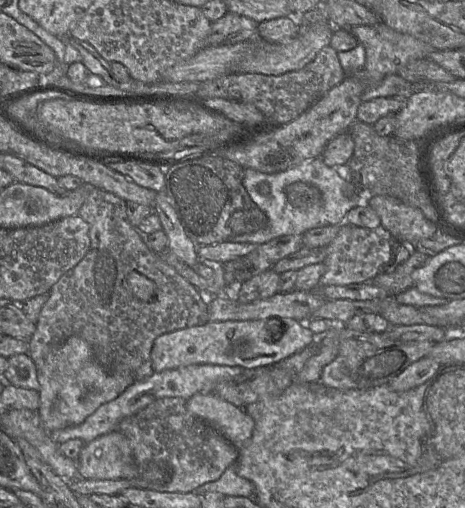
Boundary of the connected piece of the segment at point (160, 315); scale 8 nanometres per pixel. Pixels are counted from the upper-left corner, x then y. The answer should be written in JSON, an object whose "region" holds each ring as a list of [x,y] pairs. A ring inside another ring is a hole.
{"region":[[[94,187],[85,199],[79,215],[89,224],[90,249],[49,291],[49,298],[36,322],[36,330],[27,341],[27,353],[38,368],[43,365],[52,347],[69,337],[78,336],[90,345],[94,358],[108,372],[130,373],[135,381],[146,379],[155,372],[151,360],[155,340],[165,333],[209,322],[209,299],[165,262],[161,255],[147,246],[143,234],[130,223],[126,202],[122,198]],[[132,271],[145,275],[155,283],[156,296],[152,301],[140,301],[131,293],[127,285],[127,276]]]}

